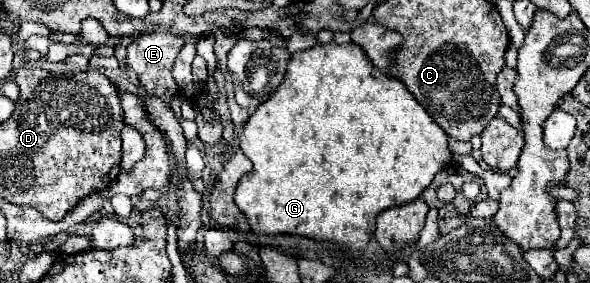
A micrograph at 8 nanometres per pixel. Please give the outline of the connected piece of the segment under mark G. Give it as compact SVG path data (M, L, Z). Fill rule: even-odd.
M328 42L328 44L316 44L314 48L308 48L308 50L294 52L288 62L288 70L286 70L282 84L246 120L242 134L240 134L240 148L252 160L254 168L252 168L252 172L248 172L240 178L234 200L238 202L240 210L248 216L250 228L254 232L268 232L268 234L288 232L288 234L302 234L302 236L310 236L310 238L318 238L318 240L332 240L332 242L340 244L342 248L346 248L350 252L350 256L354 256L354 258L358 258L360 252L366 248L366 244L374 232L374 220L382 210L400 206L400 204L406 204L406 202L412 202L414 198L418 198L424 192L424 188L430 186L434 176L452 162L448 134L434 122L434 118L430 114L426 114L426 110L416 102L416 98L408 92L408 88L404 84L400 84L396 78L388 78L386 74L382 74L372 62L368 62L366 52L354 42L350 42L350 44L330 44Z

